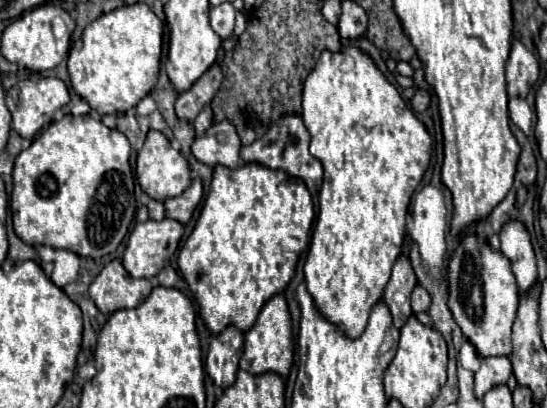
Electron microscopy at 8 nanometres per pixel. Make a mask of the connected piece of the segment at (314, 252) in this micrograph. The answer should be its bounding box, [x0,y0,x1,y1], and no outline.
[301,45,431,339]

